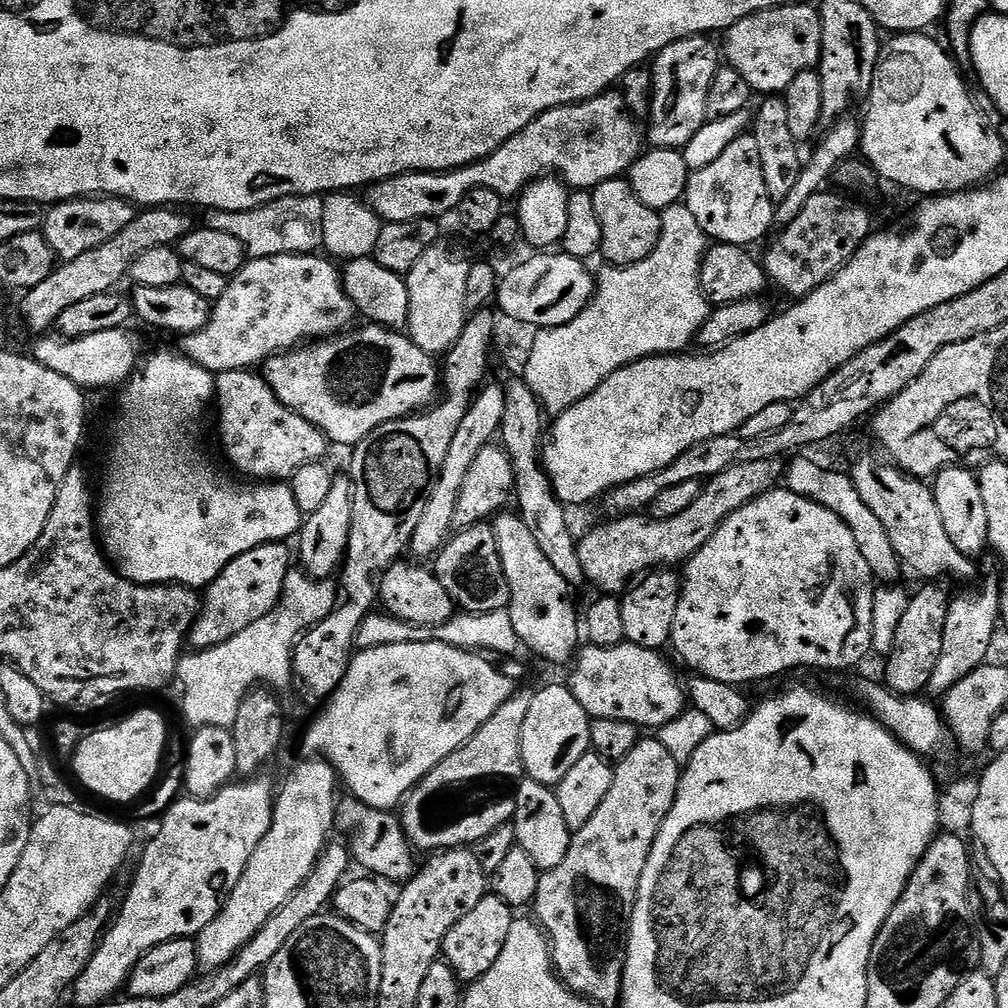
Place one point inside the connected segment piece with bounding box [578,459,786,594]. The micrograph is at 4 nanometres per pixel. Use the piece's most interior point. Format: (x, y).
(614, 555)

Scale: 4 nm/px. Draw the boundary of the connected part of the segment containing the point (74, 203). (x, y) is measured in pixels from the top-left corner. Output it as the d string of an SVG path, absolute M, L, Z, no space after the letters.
M123 198L62 200L47 209L42 231L61 261L73 260L78 254L86 254L86 250L94 250L94 246L102 246L102 242L114 238L118 230L134 222L137 211L137 205Z

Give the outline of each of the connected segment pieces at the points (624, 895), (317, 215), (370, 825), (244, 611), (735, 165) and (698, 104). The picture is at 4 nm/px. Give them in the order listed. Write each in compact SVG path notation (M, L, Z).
M641 738L630 754L619 757L615 769L614 786L610 786L610 794L602 798L602 806L598 806L594 818L590 818L586 826L575 829L566 858L541 875L534 909L535 919L550 941L554 966L564 983L577 995L591 1001L619 1005L624 990L624 967L628 961L632 915L640 898L640 881L644 878L646 862L660 827L676 801L682 764L659 738Z
M323 195L319 196L283 196L269 204L263 204L241 212L213 211L207 227L214 230L226 230L243 242L249 257L257 260L278 254L291 252L315 253L323 245Z
M355 798L341 799L338 804L338 828L339 831L353 832L356 835L356 848L354 844L353 861L359 866L362 865L363 871L377 876L385 877L397 884L403 883L413 875L417 867L416 854L411 840L408 838L407 831L401 817L395 811L380 811L377 808L370 808L361 800Z
M284 542L263 544L230 562L214 582L203 589L200 616L190 633L193 649L212 648L234 634L242 634L246 626L266 618L284 593L284 583L294 568L294 552Z
M755 135L739 136L726 146L716 161L710 162L710 166L692 172L688 178L686 203L709 237L717 241L753 246L764 235L767 237L776 224L776 204L766 184L762 154Z
M711 35L687 36L681 40L675 40L666 45L662 51L654 57L656 65L650 68L652 73L652 91L650 93L650 109L652 108L652 133L647 133L646 140L652 148L674 148L682 150L702 130L702 126L708 119L708 99L710 88L714 82L714 74L722 67L722 48L716 44Z

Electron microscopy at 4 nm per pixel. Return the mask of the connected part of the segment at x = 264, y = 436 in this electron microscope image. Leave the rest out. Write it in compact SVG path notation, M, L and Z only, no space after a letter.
M239 368L238 370L219 373L219 375L216 376L214 404L215 407L220 407L220 440L224 443L224 452L228 455L229 462L232 463L238 471L245 472L245 474L248 475L245 477L255 478L260 482L284 482L293 476L302 466L306 466L315 460L323 461L325 459L324 455L328 452L328 448L330 449L330 441L328 437L324 435L323 428L319 428L317 424L312 424L303 414L297 412L295 408L290 408L288 405L283 404L283 402L276 397L276 391L273 390L272 385L268 383L267 379L265 379L259 371Z

